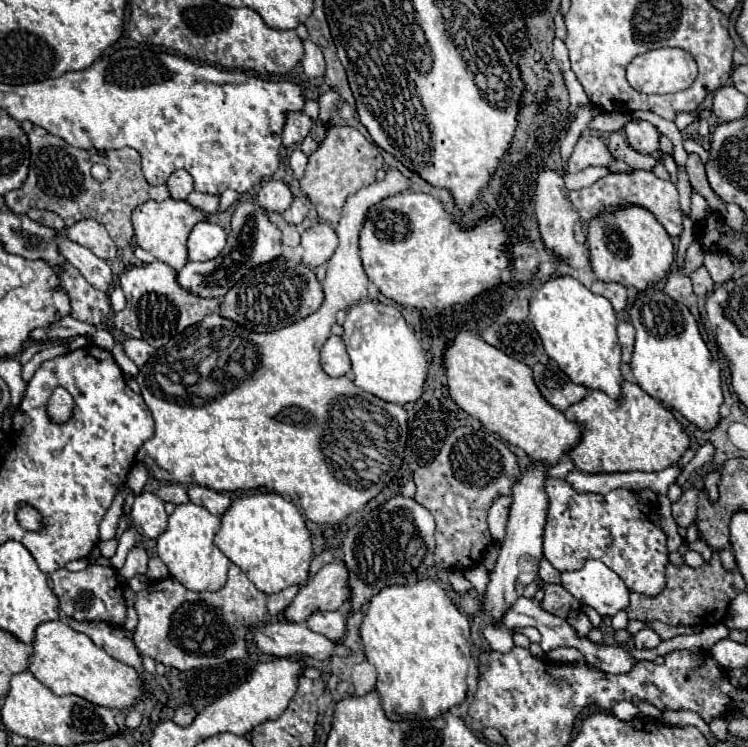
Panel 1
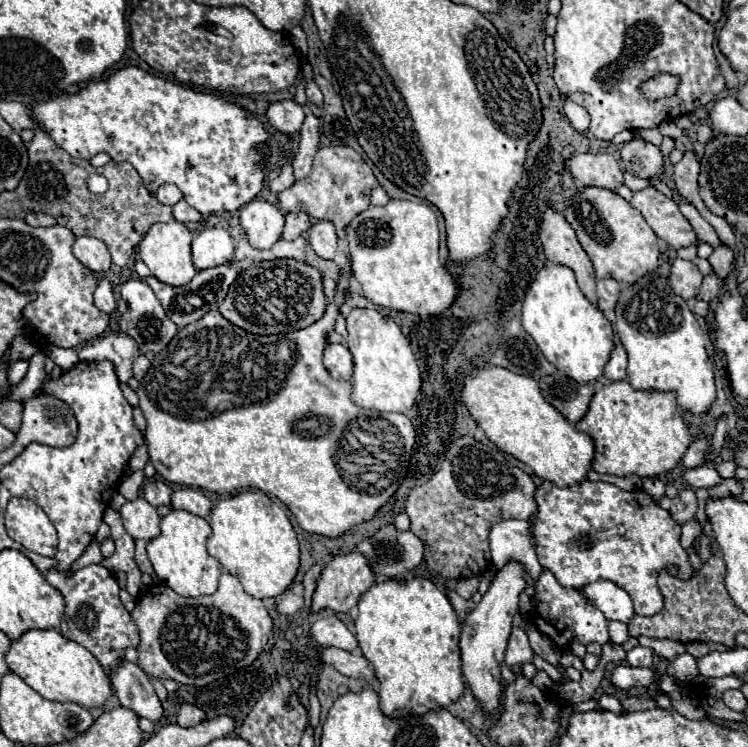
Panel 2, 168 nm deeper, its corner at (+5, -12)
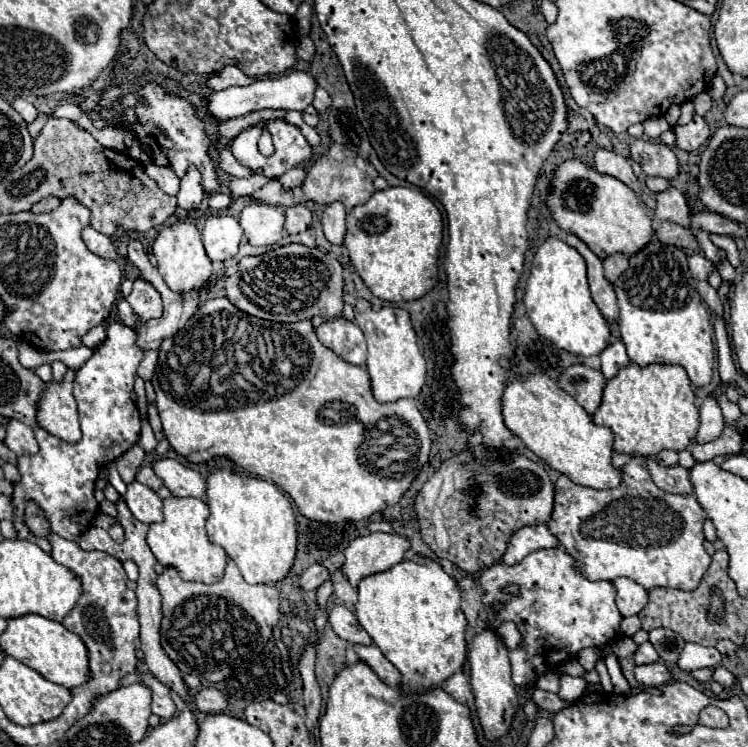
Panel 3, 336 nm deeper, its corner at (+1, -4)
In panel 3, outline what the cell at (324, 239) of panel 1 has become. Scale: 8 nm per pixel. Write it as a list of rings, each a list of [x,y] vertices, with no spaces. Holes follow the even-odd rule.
[[[333,202],[329,204],[325,210],[323,210],[323,216],[321,216],[321,224],[323,224],[323,232],[325,232],[325,238],[331,242],[331,244],[343,244],[343,238],[345,238],[345,206],[341,202]]]

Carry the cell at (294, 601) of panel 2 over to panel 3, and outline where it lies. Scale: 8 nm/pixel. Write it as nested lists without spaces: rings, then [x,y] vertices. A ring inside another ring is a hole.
[[[313,564],[313,566],[309,566],[303,574],[301,574],[301,578],[299,578],[299,586],[301,586],[301,590],[315,590],[321,582],[325,582],[329,578],[329,572],[321,566],[321,564]]]

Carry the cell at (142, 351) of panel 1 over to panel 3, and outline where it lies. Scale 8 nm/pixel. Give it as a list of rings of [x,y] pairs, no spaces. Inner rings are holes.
[[[147,350],[139,368],[137,368],[137,374],[143,378],[143,380],[151,380],[153,372],[155,372],[155,364],[157,364],[157,350]]]

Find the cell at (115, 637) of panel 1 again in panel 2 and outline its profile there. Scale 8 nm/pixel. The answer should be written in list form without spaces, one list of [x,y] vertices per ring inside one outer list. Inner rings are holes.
[[[127,660],[111,674],[111,684],[121,706],[135,710],[141,718],[157,722],[163,716],[163,706],[155,694],[151,678]]]

